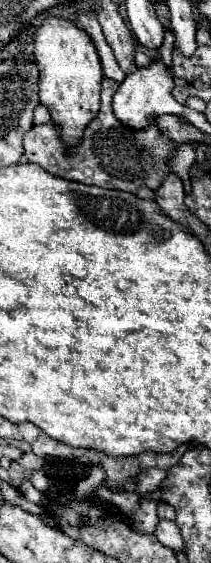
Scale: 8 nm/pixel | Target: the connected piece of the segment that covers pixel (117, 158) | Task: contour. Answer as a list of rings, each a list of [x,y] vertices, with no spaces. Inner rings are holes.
[[[104,78],[102,82],[102,106],[98,116],[88,124],[82,144],[74,146],[70,152],[62,144],[58,130],[54,124],[40,124],[32,126],[24,136],[24,156],[28,162],[42,166],[46,172],[76,180],[82,184],[92,184],[100,188],[116,188],[124,192],[136,192],[140,186],[156,188],[166,174],[170,174],[168,158],[176,150],[176,144],[172,144],[162,132],[156,128],[156,124],[150,124],[144,130],[126,130],[112,114],[112,96],[116,92],[118,84],[114,80]]]

